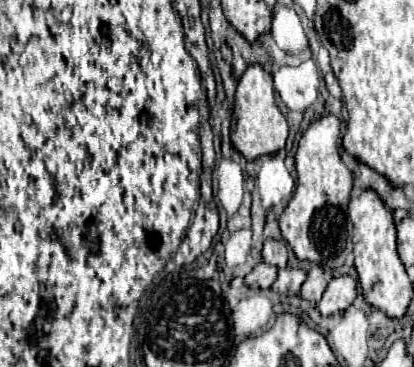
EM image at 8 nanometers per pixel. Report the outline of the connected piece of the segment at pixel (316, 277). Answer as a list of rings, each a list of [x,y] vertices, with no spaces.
[[[316,264],[316,266],[312,266],[308,270],[308,278],[302,284],[298,296],[304,298],[304,300],[308,300],[308,302],[318,302],[322,298],[322,292],[326,290],[326,284],[328,284],[328,278],[326,278],[322,266]]]

